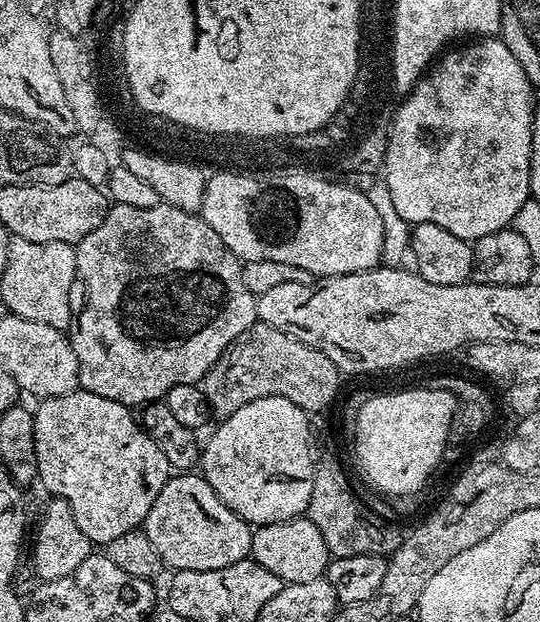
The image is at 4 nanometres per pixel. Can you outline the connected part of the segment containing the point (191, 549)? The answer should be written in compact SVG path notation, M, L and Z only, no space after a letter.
M193 471L170 476L169 482L155 495L143 526L151 547L161 556L162 566L170 570L215 571L246 560L253 551L253 529L249 522L235 515L215 495L204 477Z

